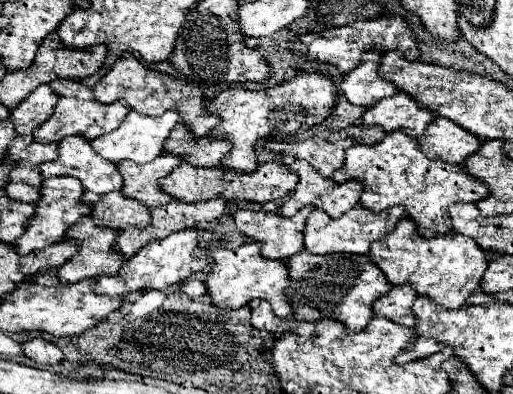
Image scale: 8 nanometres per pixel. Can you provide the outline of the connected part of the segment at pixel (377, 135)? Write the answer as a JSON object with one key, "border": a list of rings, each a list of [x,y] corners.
{"border":[[[350,125],[346,127],[346,137],[352,137],[356,143],[378,143],[382,141],[386,131],[376,125]]]}

